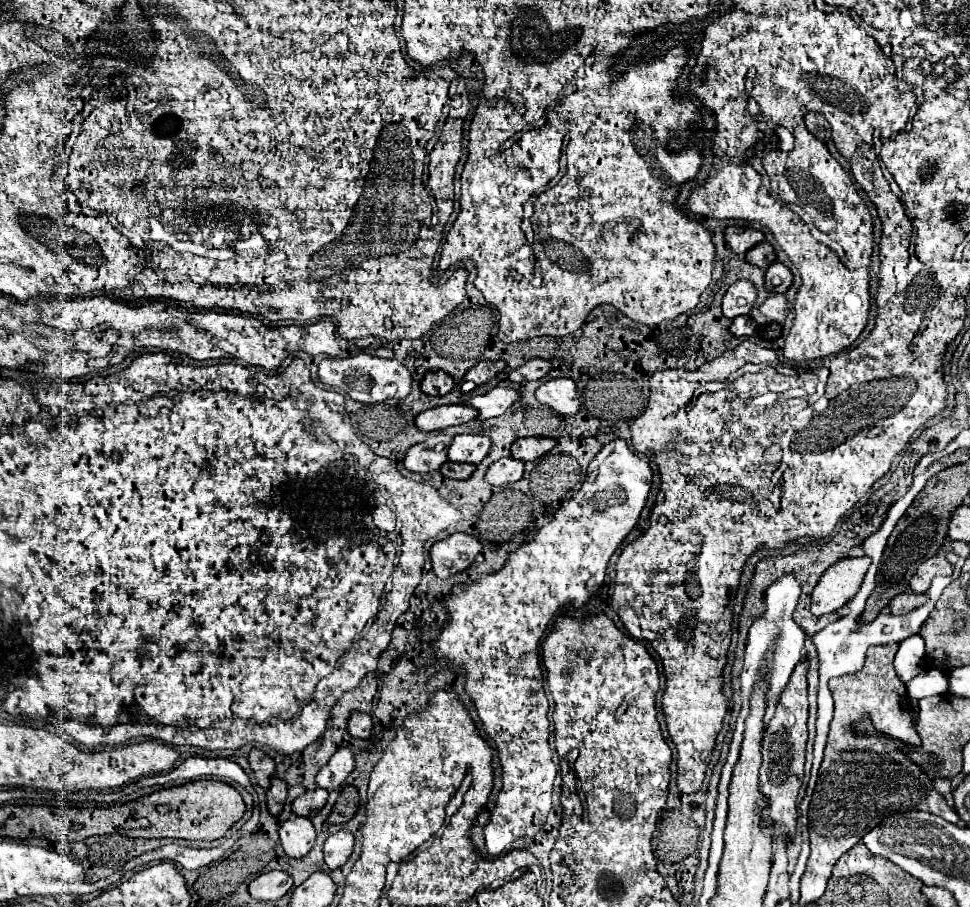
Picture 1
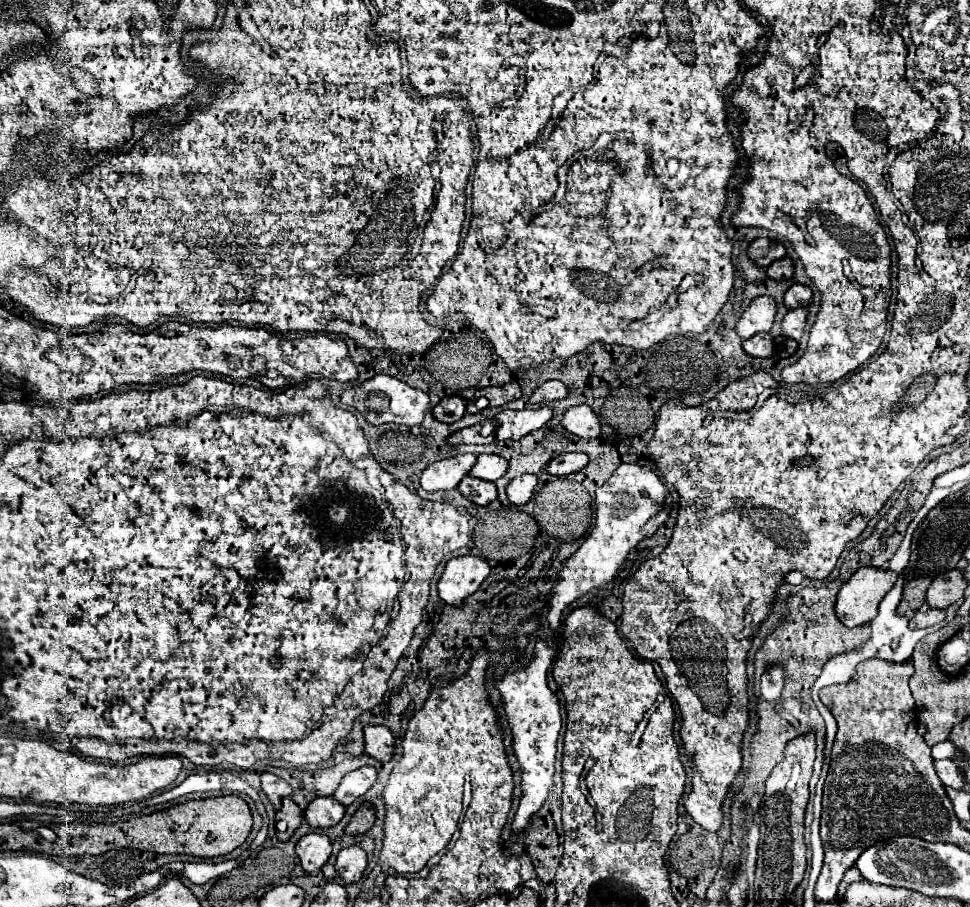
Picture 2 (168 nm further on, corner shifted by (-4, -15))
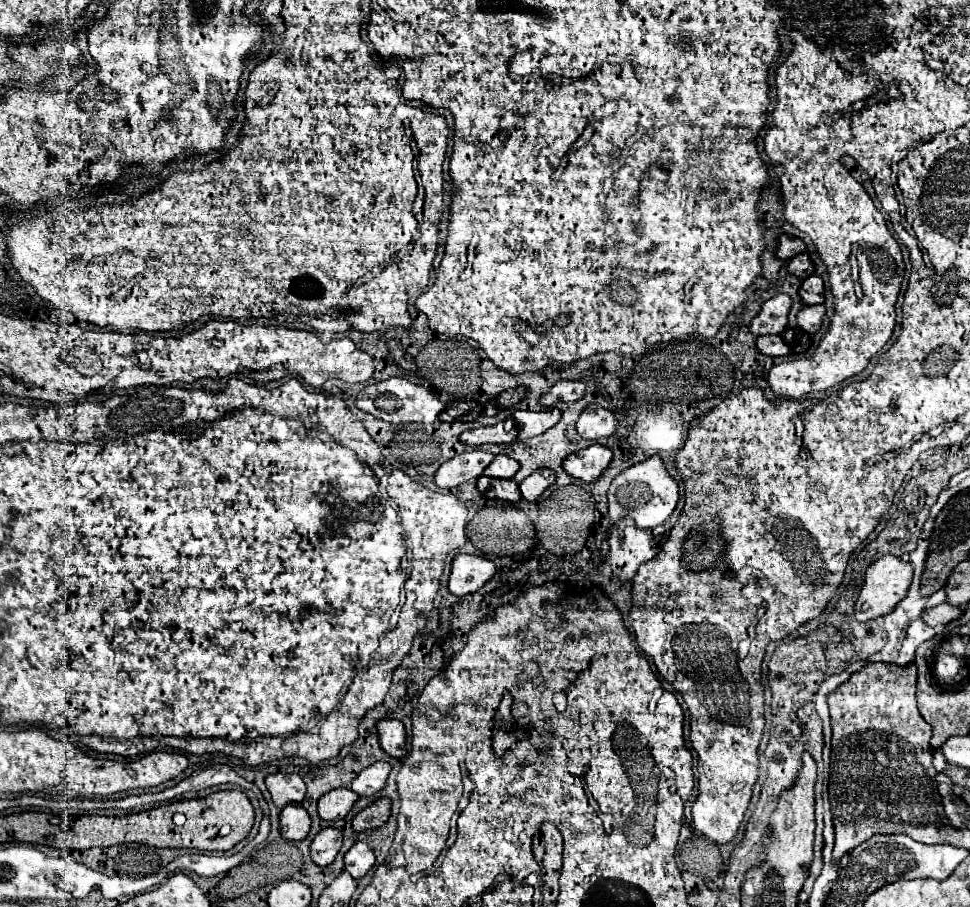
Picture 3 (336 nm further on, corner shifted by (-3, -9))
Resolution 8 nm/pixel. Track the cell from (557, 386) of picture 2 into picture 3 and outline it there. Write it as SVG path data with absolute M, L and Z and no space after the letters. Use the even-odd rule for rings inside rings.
M558 381L546 395L540 397L540 405L554 407L556 401L564 401L564 403L580 401L584 393L586 393L584 381Z

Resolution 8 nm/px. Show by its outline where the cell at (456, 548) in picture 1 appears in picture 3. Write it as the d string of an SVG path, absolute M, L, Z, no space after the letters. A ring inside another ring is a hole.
M456 555L448 589L454 595L468 595L484 587L496 575L494 561L480 555Z

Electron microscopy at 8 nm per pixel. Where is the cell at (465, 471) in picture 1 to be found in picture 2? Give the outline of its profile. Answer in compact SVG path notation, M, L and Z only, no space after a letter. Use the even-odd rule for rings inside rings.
M465 477L457 491L469 499L471 503L475 505L489 505L495 497L497 497L497 491L495 491L495 483L491 481L483 481L483 479L475 479L475 477Z

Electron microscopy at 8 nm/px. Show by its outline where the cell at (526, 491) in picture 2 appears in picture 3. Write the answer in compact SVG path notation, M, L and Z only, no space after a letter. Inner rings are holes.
M538 469L536 473L532 473L530 477L526 477L520 483L522 499L526 499L526 501L538 499L554 481L556 481L556 471L552 471L552 469Z

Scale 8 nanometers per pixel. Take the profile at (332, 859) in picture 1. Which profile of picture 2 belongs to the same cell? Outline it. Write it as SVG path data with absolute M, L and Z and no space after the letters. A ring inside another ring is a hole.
M351 845L339 851L335 869L345 883L357 883L367 867L367 853L359 845Z

